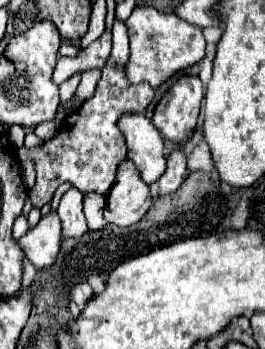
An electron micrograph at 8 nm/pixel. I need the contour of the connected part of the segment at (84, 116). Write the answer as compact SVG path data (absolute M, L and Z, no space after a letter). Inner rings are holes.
M114 19L112 27L112 53L110 61L102 69L102 77L96 87L96 95L88 99L80 109L66 115L62 121L60 131L44 141L38 147L20 147L18 157L20 161L30 159L36 167L36 185L30 189L30 201L32 207L42 207L52 201L52 195L58 185L70 183L74 189L78 189L82 195L88 193L100 193L108 195L118 165L128 159L126 155L126 143L124 133L118 129L118 119L126 113L134 111L136 101L136 113L144 113L148 105L154 101L154 89L146 83L130 83L126 77L126 63L128 63L128 33L126 25L120 19Z

